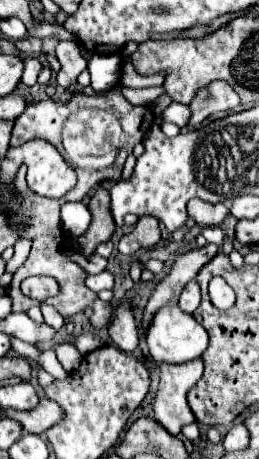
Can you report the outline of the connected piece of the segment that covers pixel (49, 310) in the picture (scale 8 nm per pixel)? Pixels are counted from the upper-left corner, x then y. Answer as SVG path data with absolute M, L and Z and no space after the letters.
M40 304L40 310L42 310L42 314L44 314L44 320L46 320L46 324L48 326L52 326L52 328L56 328L56 330L60 330L62 328L62 324L64 324L64 318L62 318L62 314L58 314L58 310L56 308L52 308L52 306L48 306L48 304Z

